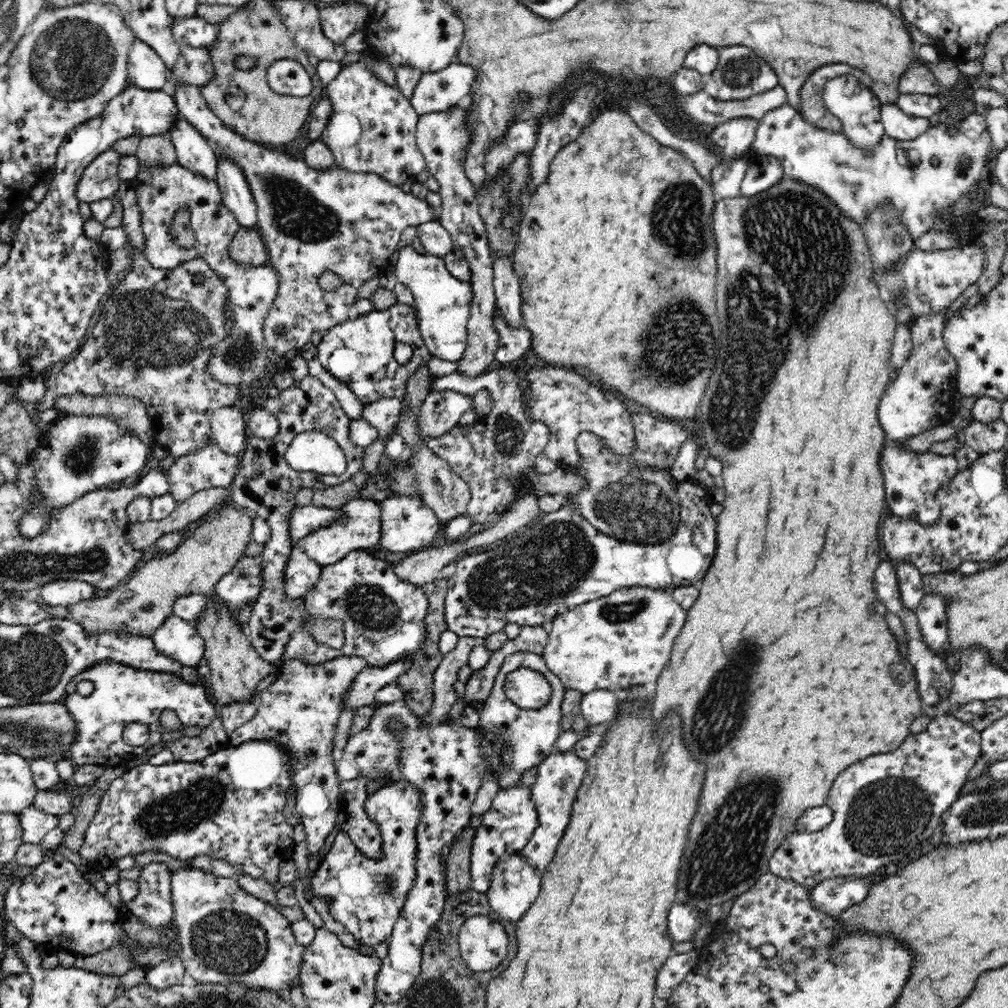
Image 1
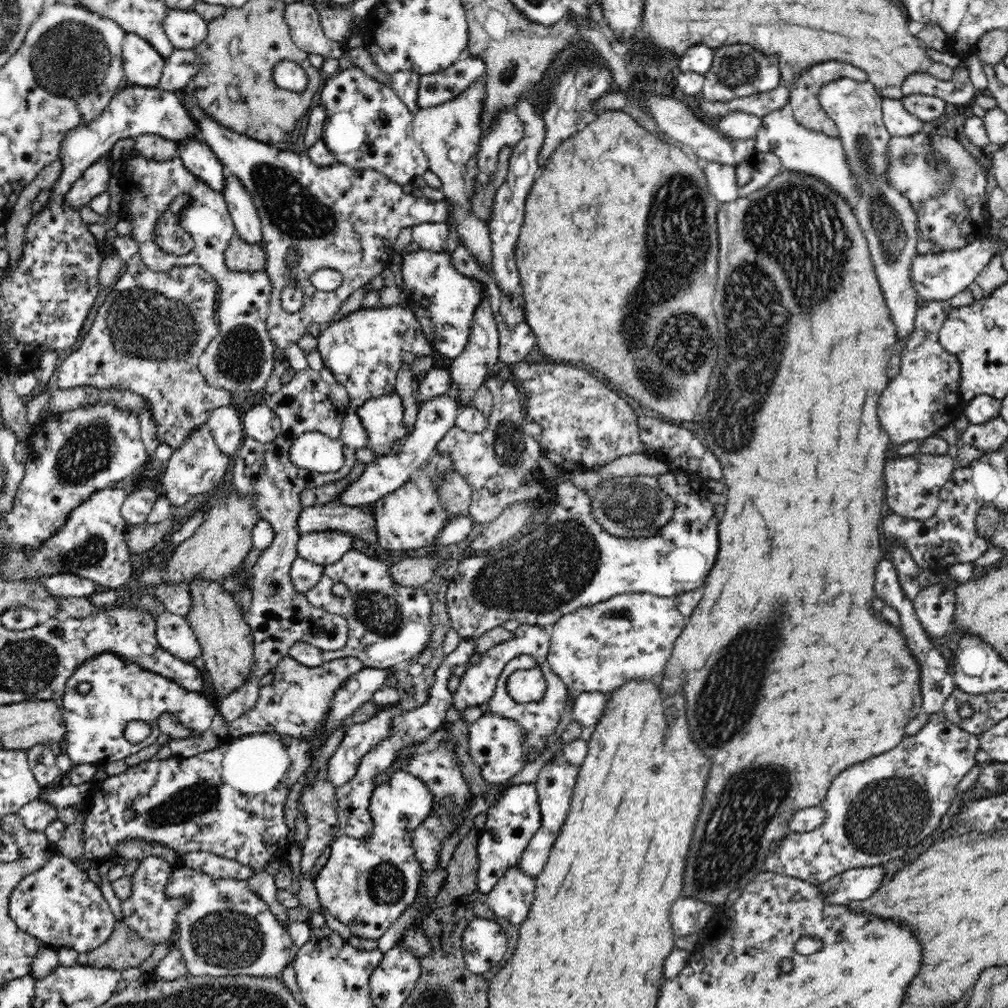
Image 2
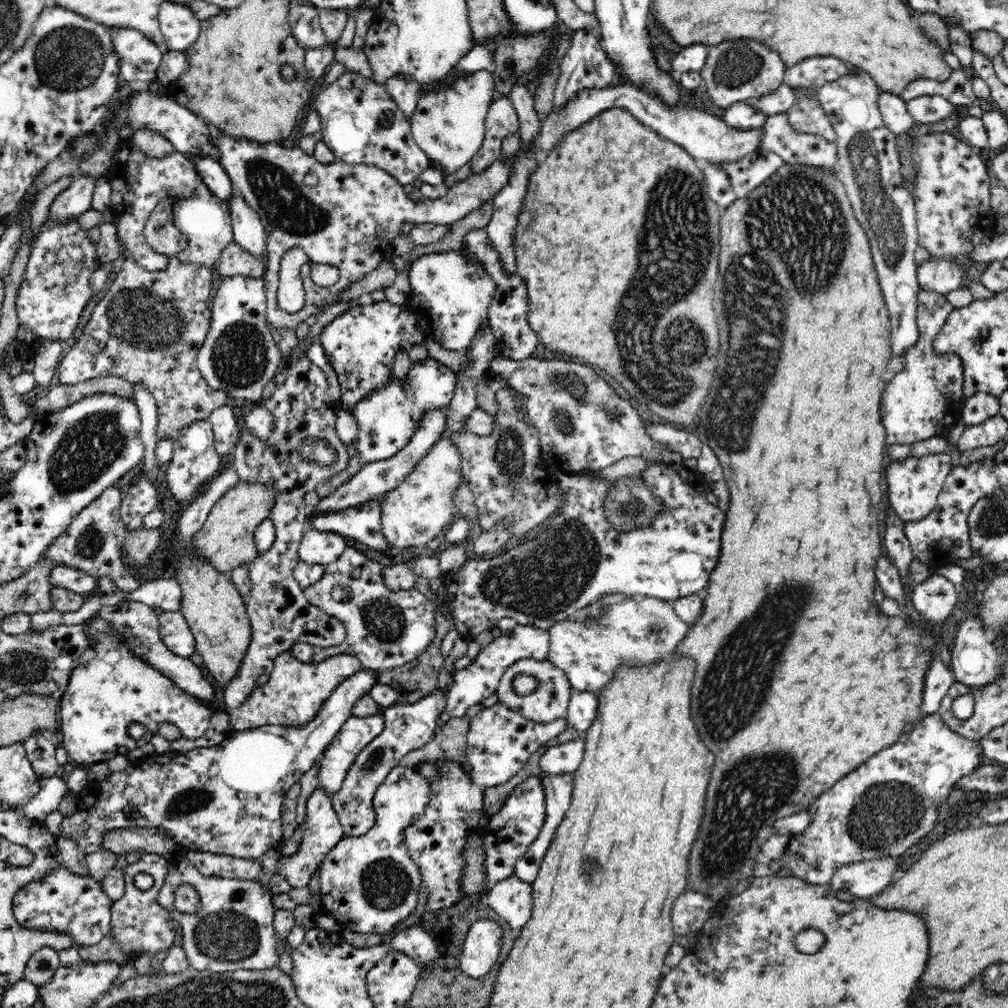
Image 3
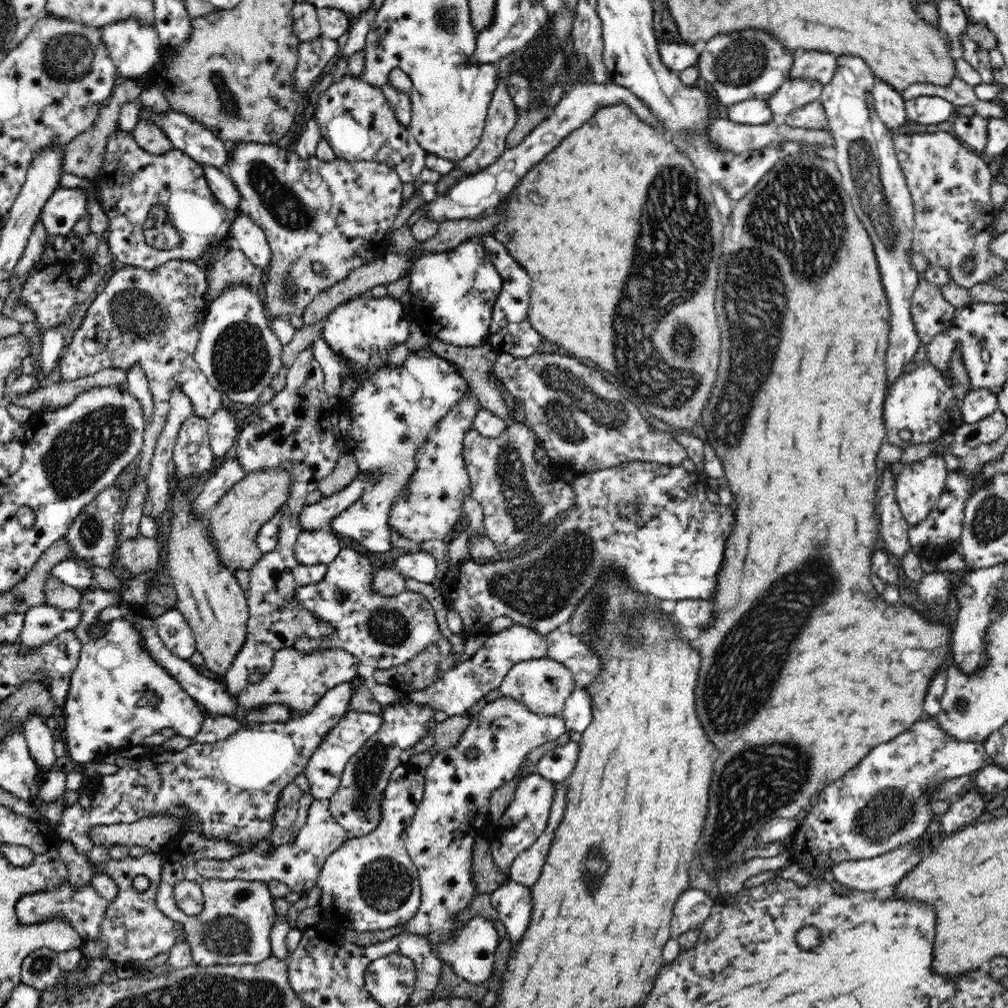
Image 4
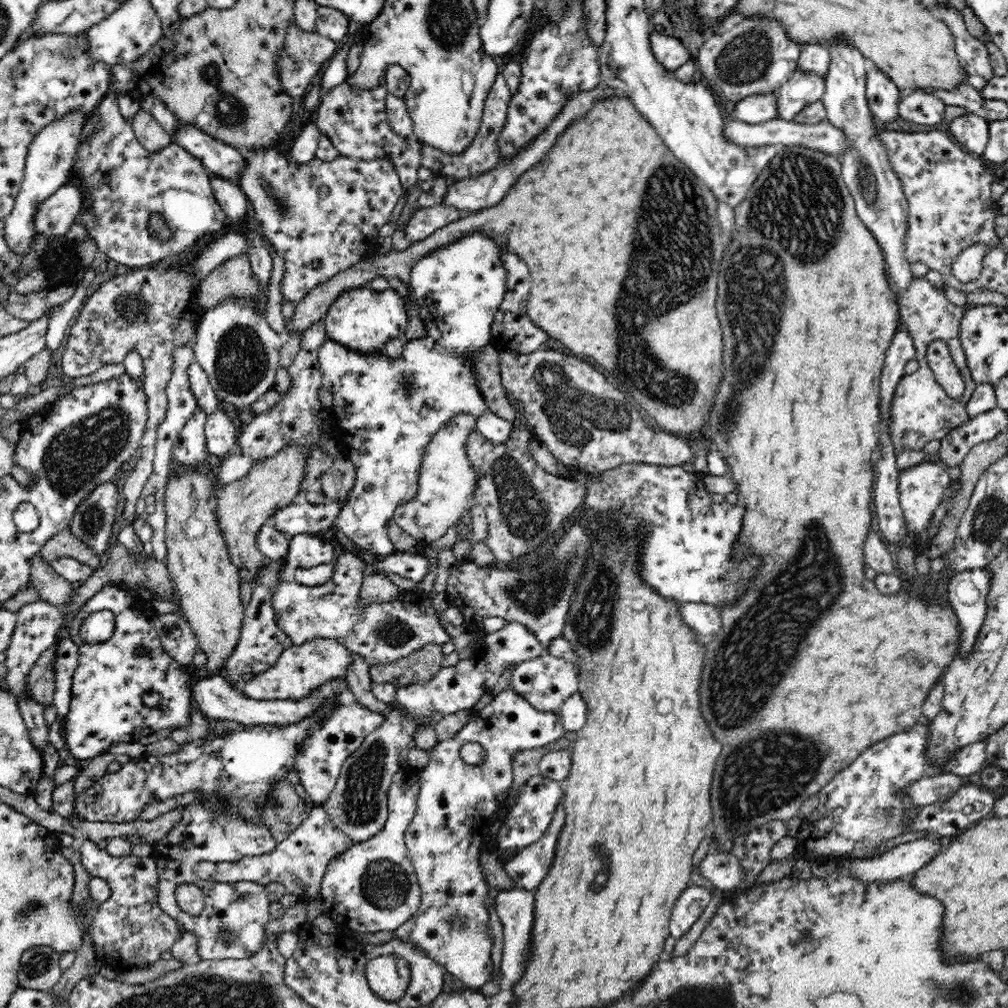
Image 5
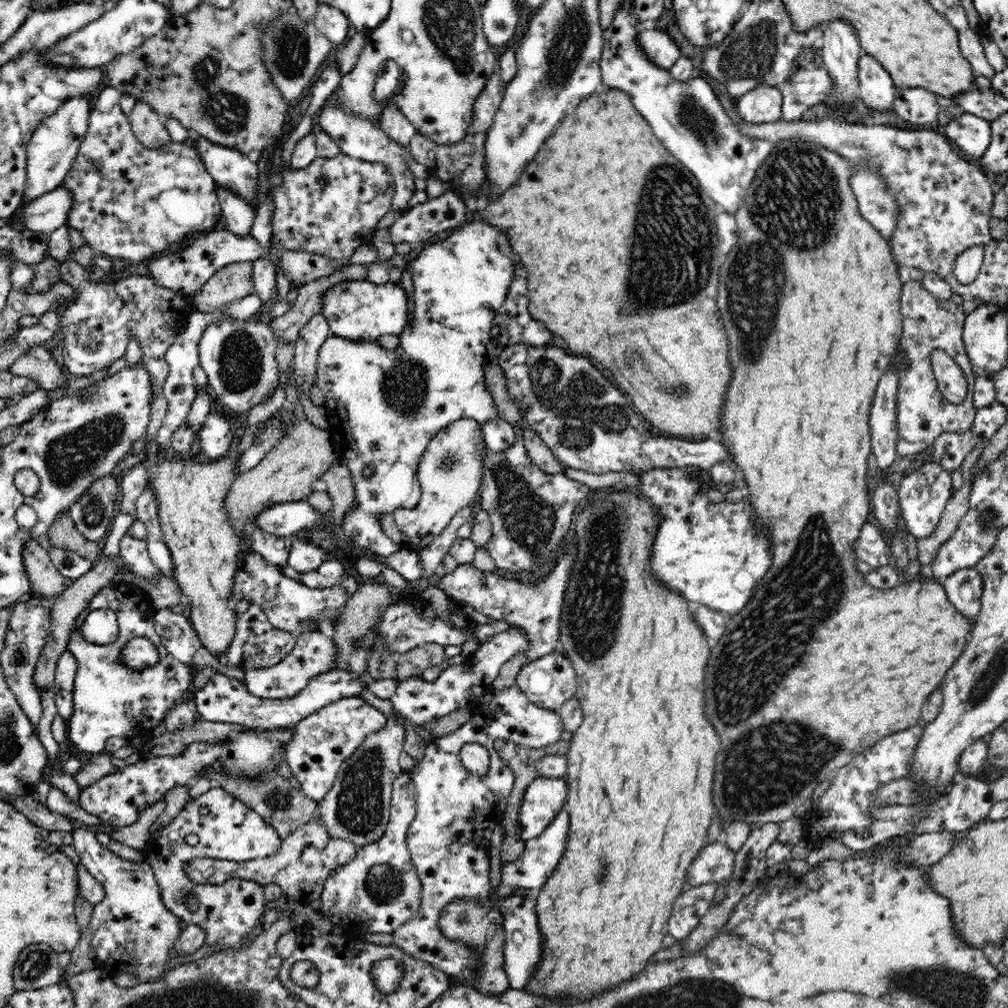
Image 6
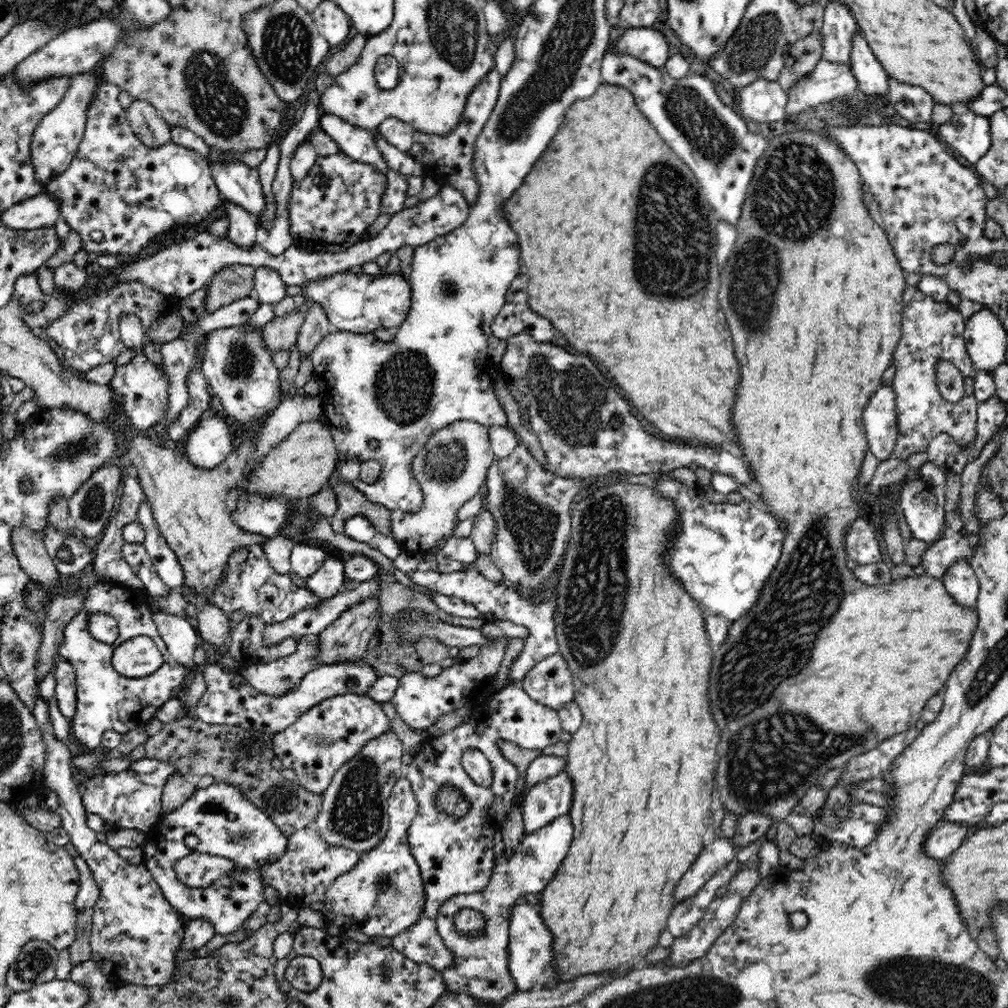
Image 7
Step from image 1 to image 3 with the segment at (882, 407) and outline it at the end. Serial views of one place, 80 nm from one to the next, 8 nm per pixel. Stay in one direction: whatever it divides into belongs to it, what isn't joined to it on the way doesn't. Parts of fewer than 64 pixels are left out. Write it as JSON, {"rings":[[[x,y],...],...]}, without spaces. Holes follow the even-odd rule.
{"rings":[[[920,290],[917,296],[918,309],[916,322],[919,328],[919,337],[913,347],[904,353],[904,368],[895,374],[894,378],[886,384],[881,396],[881,421],[886,429],[886,442],[891,444],[919,443],[920,440],[932,438],[932,436],[945,436],[960,420],[962,404],[965,401],[964,373],[961,358],[954,353],[940,354],[934,351],[934,340],[940,329],[944,326],[948,316],[955,310],[945,295],[933,290]]]}

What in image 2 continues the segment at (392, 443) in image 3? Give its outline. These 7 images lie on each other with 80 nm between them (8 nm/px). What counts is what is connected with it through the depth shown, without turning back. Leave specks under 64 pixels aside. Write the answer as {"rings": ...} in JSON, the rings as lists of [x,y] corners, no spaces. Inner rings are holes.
{"rings":[[[434,365],[424,376],[414,378],[416,384],[414,392],[418,408],[422,403],[436,396],[446,396],[452,394],[450,384],[452,376],[446,367],[439,368]],[[393,393],[370,398],[354,412],[368,433],[366,446],[375,450],[380,456],[390,454],[394,442],[402,442],[407,434],[404,426],[404,407],[400,395]]]}

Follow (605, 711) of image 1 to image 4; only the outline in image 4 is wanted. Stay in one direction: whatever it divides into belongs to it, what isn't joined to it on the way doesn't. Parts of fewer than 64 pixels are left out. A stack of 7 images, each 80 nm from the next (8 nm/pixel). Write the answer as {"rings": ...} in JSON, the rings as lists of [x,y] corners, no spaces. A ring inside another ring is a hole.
{"rings":[[[575,688],[564,704],[562,718],[568,731],[582,733],[593,722],[592,699],[586,689]]]}

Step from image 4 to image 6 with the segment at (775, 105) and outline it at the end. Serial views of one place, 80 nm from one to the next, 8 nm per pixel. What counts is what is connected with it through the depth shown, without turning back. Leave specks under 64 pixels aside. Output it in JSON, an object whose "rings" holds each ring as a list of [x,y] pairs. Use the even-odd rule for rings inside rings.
{"rings":[[[813,66],[797,70],[780,85],[785,121],[800,121],[802,115],[817,104],[826,104],[833,93],[833,82],[826,67]]]}

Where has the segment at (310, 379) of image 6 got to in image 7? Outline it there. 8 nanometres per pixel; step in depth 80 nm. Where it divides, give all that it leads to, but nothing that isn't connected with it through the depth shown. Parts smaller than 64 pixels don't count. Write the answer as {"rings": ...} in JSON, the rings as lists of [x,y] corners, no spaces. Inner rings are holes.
{"rings":[[[312,302],[305,312],[305,320],[297,336],[297,350],[299,358],[311,356],[316,344],[324,340],[333,331],[333,327],[328,321],[328,316],[320,304]]]}

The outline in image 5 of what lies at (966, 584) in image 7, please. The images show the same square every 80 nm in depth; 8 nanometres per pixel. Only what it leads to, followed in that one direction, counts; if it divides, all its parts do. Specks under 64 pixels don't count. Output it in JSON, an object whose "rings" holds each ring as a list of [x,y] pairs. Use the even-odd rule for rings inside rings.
{"rings":[[[974,569],[956,572],[946,585],[948,603],[956,613],[960,629],[960,652],[957,656],[968,656],[976,644],[976,636],[984,624],[986,618],[986,594],[990,590],[990,571],[986,569]]]}

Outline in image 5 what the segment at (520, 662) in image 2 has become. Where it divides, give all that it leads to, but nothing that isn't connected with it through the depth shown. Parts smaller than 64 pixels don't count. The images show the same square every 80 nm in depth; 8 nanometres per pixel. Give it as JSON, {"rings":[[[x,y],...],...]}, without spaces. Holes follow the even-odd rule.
{"rings":[[[547,652],[532,660],[518,663],[512,671],[509,688],[524,697],[536,710],[559,713],[562,703],[572,694],[578,693],[578,682],[578,672],[573,664]]]}

